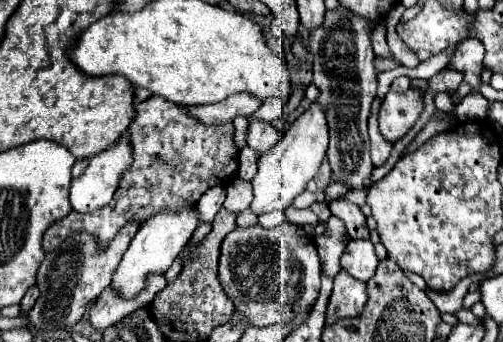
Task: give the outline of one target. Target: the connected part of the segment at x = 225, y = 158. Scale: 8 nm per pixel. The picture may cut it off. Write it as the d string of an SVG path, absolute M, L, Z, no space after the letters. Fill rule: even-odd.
M151 95L149 99L141 101L139 105L135 105L135 117L129 125L129 139L133 145L133 165L123 175L121 187L117 189L115 197L107 207L99 211L93 211L87 215L79 211L71 211L67 217L63 217L63 221L55 221L55 225L51 225L51 229L47 229L47 233L43 235L43 251L51 253L59 245L63 245L69 237L81 231L91 233L99 249L105 249L115 239L119 229L129 221L137 221L141 225L143 219L149 219L157 213L165 213L165 211L179 213L185 207L195 205L207 189L215 185L227 187L229 183L233 183L239 169L239 147L233 139L233 133L235 133L235 127L231 121L223 125L203 125L201 121L195 121L185 107L179 107L159 95Z

